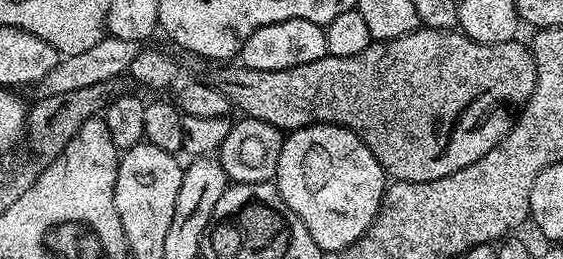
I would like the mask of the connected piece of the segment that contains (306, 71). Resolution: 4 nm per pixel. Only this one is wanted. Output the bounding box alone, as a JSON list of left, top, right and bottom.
[215,28,537,182]

